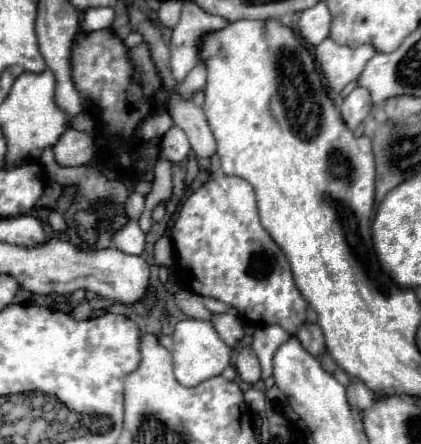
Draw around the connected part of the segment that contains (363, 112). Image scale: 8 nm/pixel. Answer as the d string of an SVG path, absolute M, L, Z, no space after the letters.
M355 87L341 105L341 115L347 123L347 127L355 129L371 113L371 107L373 107L371 93L363 87Z

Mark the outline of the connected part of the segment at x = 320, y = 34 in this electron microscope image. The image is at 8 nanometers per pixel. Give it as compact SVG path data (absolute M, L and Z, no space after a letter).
M319 1L315 7L309 7L307 11L303 11L299 19L299 31L301 31L301 37L311 45L319 45L323 39L329 37L331 11L325 1Z

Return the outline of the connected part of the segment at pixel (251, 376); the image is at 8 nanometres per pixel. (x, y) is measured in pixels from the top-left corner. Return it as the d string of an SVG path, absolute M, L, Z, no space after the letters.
M243 347L237 355L237 361L235 361L235 369L239 373L239 377L245 381L245 383L257 383L261 381L261 365L259 365L259 359L255 355L255 351L251 347Z

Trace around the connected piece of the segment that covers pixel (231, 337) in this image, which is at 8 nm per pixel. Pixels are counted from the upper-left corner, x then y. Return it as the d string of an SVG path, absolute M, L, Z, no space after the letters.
M223 313L223 315L213 315L211 319L213 327L219 331L219 337L229 345L229 347L235 347L243 337L243 323L237 315L231 315L231 313Z

